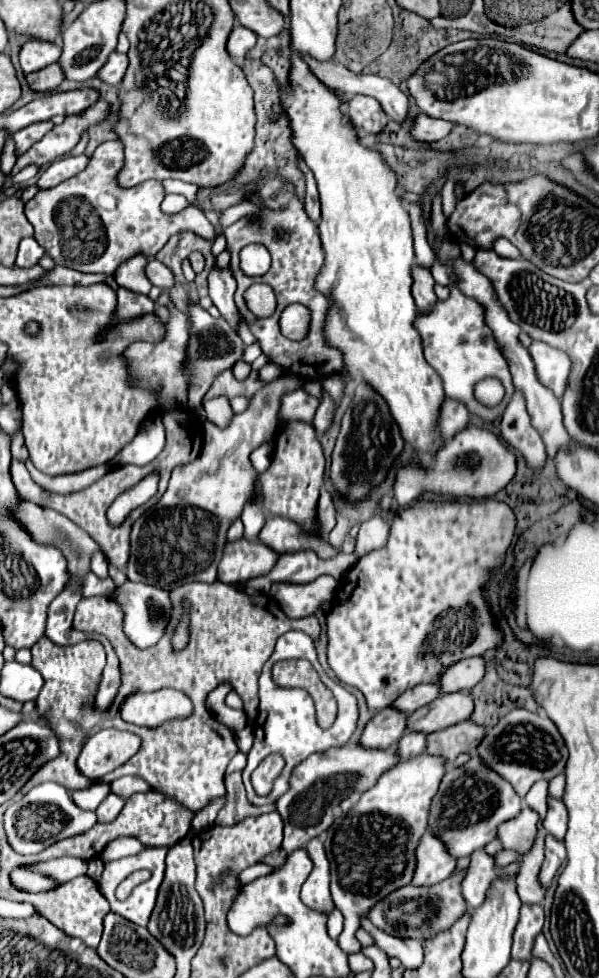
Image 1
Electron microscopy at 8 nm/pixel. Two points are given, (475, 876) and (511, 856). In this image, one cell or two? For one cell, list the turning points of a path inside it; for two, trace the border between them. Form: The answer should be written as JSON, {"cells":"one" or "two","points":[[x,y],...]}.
{"cells":"two","points":[[494,856],[494,864],[498,868],[504,868],[509,864],[516,864]]}

